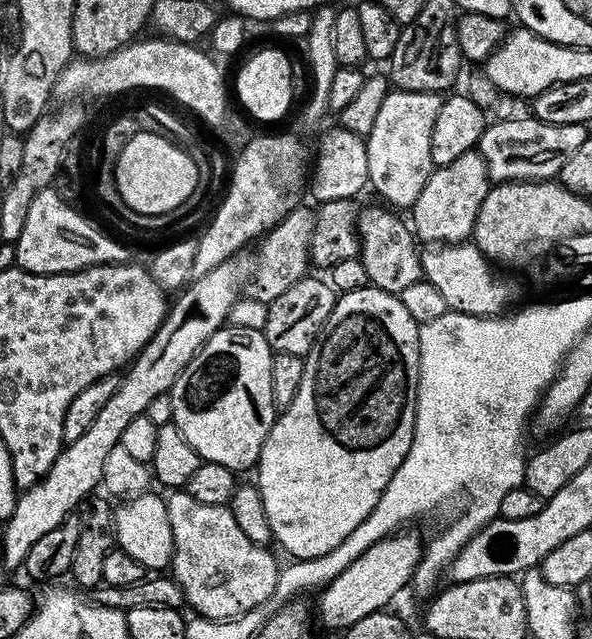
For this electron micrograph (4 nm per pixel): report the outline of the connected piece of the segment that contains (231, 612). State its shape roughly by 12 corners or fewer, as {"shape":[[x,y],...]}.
{"shape":[[229,505],[166,507],[172,577],[195,615],[239,618],[280,569]]}

